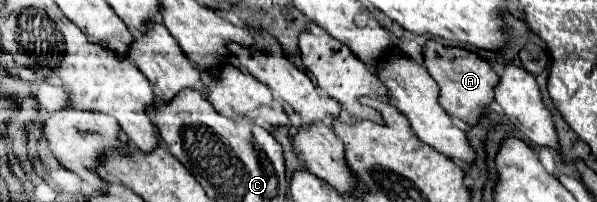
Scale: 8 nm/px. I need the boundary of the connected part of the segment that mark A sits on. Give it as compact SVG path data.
M431 42L425 48L425 68L433 76L433 80L441 88L441 106L445 112L453 118L463 120L469 126L479 124L481 116L487 112L489 104L495 100L493 90L499 84L499 76L493 72L487 60L483 60L477 52L461 50L461 48L449 48L437 42Z

